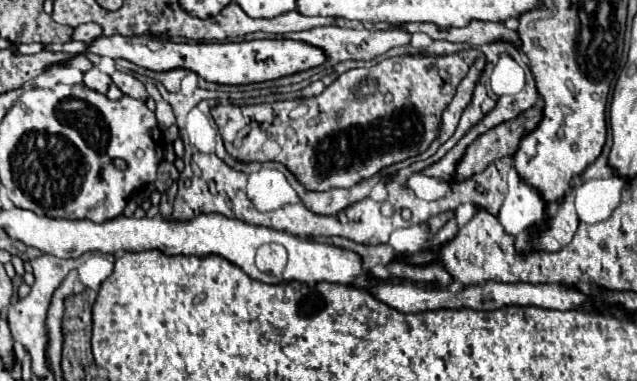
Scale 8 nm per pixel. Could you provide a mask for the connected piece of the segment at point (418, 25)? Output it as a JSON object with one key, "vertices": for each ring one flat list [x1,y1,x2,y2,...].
{"vertices":[[473,20,469,26,463,28,441,28,437,24,427,24,427,22,407,22,407,24,391,24,389,28,403,28,407,32,423,32,433,40,447,40,447,42,467,42,473,46,489,44,493,40,507,40,515,46,519,46,517,32,507,30,503,24,495,22,481,22]]}

